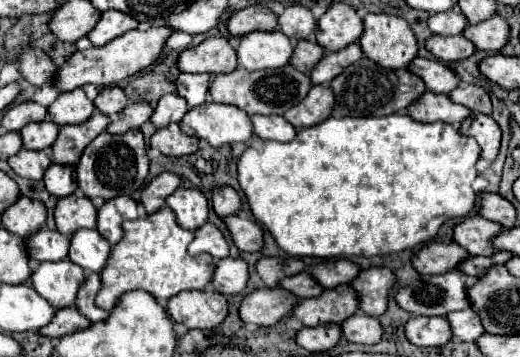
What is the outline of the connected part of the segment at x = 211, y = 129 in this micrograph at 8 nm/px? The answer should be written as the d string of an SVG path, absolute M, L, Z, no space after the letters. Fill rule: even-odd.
M216 102L188 110L180 126L188 136L198 136L210 142L214 148L246 142L252 136L250 116L244 110Z

